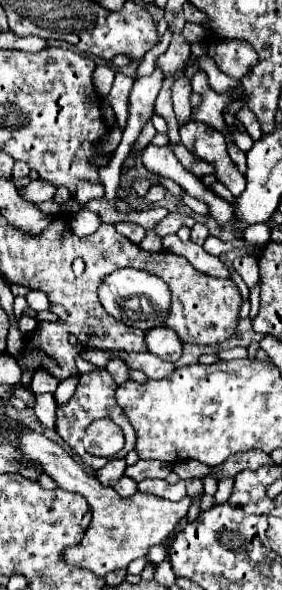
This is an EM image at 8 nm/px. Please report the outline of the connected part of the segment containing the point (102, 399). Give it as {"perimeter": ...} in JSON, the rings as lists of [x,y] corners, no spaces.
{"perimeter":[[[103,368],[103,370],[97,370],[97,372],[89,372],[89,374],[83,374],[81,380],[79,380],[79,386],[71,398],[71,402],[67,406],[63,406],[63,410],[57,408],[57,434],[75,450],[75,454],[91,468],[99,470],[105,466],[107,458],[97,458],[97,456],[91,456],[85,448],[83,448],[83,436],[85,436],[85,430],[87,426],[93,422],[93,420],[99,420],[99,418],[109,418],[113,420],[125,434],[125,454],[131,452],[135,448],[135,432],[133,432],[133,426],[129,424],[127,416],[123,414],[123,410],[119,408],[119,404],[115,402],[115,390],[117,390],[117,384],[113,382],[111,374]]]}

